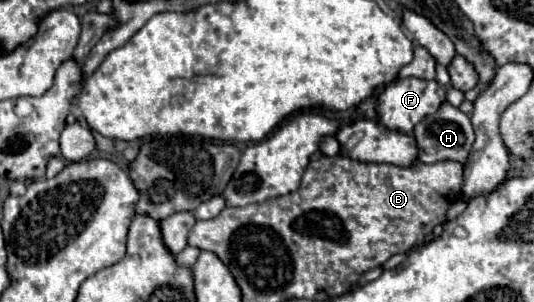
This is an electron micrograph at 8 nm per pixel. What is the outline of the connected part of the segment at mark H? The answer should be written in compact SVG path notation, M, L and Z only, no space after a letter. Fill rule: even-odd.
M443 104L439 112L427 116L425 120L421 120L415 126L413 138L417 142L421 162L437 164L437 162L445 162L445 160L455 160L455 162L465 164L469 158L471 146L475 142L475 132L471 126L471 118L467 114L463 114L459 108L455 108L451 104Z

